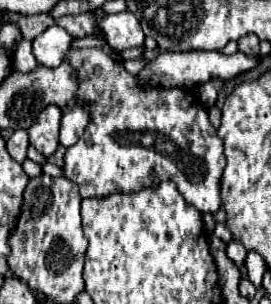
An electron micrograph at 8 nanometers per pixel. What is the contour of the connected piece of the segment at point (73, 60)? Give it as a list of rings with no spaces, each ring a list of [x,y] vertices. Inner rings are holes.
[[[70,48],[66,60],[76,72],[78,80],[79,86],[74,100],[85,103],[85,107],[90,111],[90,122],[82,138],[74,146],[70,146],[64,156],[64,176],[80,186],[82,198],[132,194],[132,190],[152,188],[164,180],[170,180],[176,184],[186,202],[190,202],[202,214],[214,214],[220,210],[220,178],[226,166],[224,146],[208,120],[208,112],[202,108],[202,104],[190,90],[158,86],[142,88],[138,86],[136,76],[126,72],[122,62],[110,58],[102,48]]]

